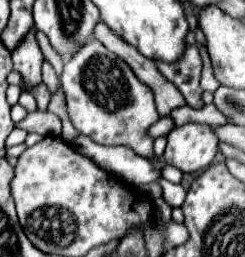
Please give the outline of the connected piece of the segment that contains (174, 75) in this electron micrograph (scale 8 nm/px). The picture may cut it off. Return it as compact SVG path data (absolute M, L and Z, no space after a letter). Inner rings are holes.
M189 34L187 38L187 52L185 56L175 62L175 64L165 64L165 62L157 62L157 68L159 72L169 80L173 82L181 94L185 96L187 104L191 108L203 108L203 100L201 100L201 86L199 86L199 80L201 80L201 70L203 70L203 60L201 60L201 54L195 46L195 38L193 34Z

